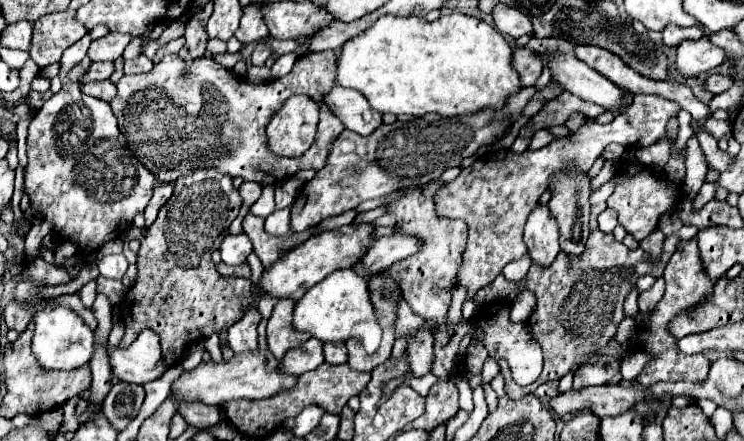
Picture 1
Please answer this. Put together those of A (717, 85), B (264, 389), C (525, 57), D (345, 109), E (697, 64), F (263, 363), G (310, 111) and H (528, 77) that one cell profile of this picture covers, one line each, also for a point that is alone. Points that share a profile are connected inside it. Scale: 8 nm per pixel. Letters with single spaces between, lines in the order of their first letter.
A
B F
C H
D
E
G

